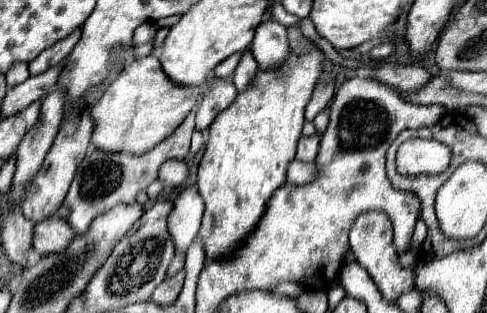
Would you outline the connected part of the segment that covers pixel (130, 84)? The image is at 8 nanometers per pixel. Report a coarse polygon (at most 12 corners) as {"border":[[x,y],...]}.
{"border":[[138,58],[90,106],[92,144],[148,152],[196,106],[158,58]]}

